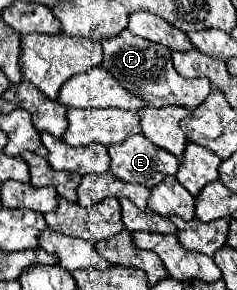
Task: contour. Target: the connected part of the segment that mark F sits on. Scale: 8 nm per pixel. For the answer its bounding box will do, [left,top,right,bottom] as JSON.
[103,29,211,109]

